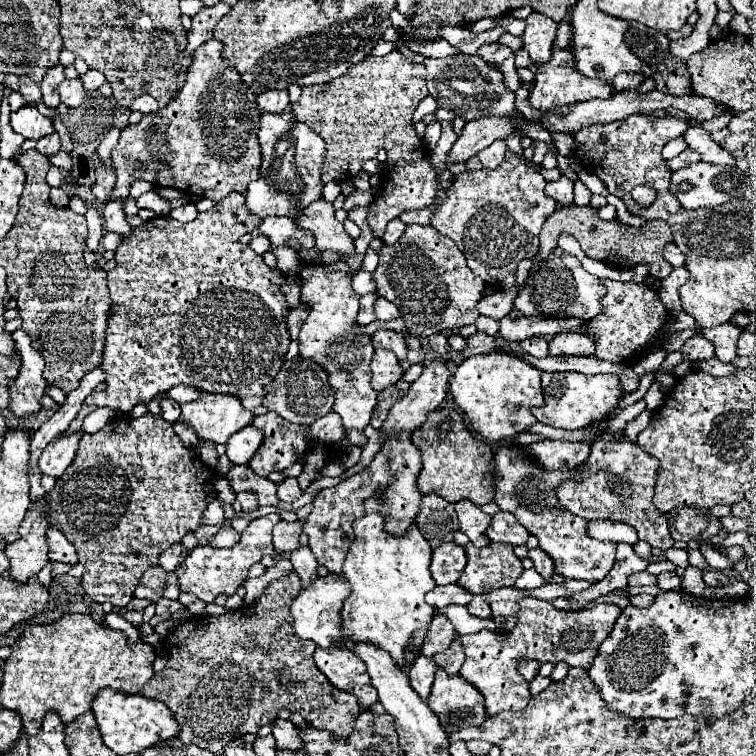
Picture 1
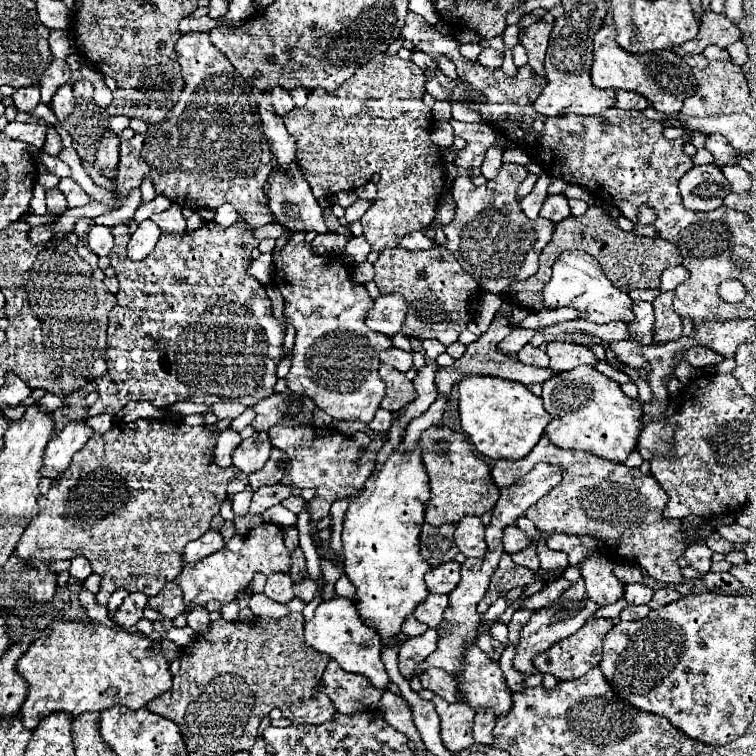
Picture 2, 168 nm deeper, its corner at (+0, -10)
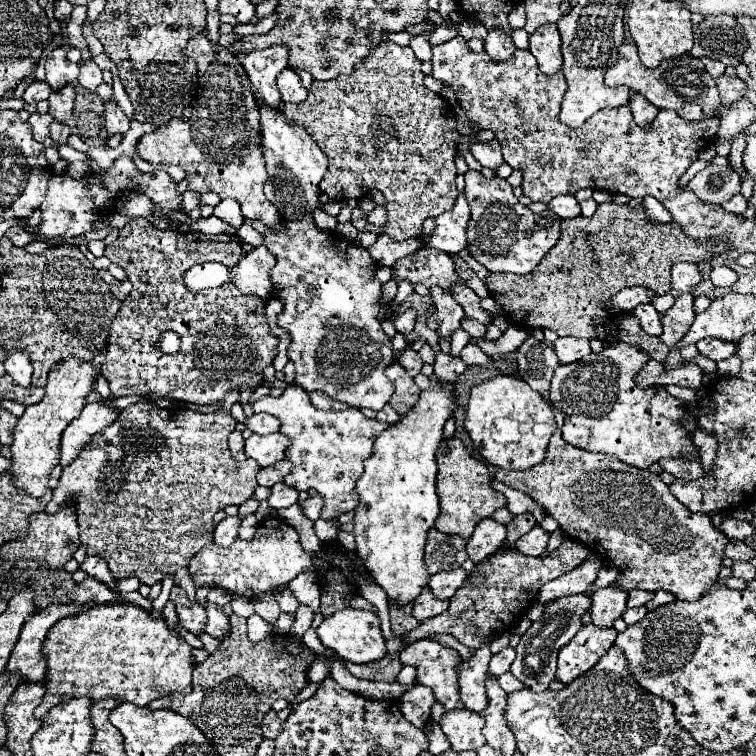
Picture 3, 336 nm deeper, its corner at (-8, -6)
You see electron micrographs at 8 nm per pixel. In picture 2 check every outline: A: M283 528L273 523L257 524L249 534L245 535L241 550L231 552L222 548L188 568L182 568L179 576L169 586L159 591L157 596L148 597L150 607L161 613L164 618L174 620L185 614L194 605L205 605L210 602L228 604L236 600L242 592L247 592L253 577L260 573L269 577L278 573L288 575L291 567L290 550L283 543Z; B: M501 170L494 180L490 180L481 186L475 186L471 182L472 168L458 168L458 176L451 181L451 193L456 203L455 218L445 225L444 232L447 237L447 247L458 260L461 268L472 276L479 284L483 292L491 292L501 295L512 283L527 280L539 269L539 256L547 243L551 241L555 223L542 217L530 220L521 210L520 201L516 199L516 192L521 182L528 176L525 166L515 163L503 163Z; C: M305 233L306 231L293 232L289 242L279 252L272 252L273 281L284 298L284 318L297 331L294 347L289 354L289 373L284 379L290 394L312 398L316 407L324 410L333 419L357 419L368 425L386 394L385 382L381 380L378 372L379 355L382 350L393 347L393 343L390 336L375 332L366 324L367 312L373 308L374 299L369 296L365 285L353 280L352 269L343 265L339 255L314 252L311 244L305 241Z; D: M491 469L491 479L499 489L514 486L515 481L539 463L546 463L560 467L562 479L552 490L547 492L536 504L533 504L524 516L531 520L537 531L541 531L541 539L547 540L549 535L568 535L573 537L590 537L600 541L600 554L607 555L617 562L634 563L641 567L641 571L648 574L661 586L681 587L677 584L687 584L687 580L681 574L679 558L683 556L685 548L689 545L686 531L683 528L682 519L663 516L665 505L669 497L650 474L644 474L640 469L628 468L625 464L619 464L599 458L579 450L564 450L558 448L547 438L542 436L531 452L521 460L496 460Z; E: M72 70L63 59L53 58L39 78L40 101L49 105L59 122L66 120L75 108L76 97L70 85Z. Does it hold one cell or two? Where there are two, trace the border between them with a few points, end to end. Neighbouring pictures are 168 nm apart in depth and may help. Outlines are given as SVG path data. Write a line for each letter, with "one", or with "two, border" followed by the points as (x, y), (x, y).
A: two, border (174, 582), (181, 589), (184, 603), (188, 608)
B: one
C: one
D: one
E: two, border (69, 83), (65, 83), (52, 95), (49, 104)

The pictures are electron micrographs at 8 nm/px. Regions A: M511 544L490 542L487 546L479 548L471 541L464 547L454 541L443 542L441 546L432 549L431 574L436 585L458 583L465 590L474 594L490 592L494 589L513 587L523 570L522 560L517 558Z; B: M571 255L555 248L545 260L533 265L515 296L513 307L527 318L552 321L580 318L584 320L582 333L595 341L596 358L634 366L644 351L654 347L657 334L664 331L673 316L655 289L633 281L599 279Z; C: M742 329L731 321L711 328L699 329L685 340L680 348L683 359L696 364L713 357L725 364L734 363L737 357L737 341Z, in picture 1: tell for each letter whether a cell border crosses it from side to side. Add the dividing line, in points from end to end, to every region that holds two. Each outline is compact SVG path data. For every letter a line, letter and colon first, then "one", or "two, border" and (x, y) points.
A: two, border (464, 547), (466, 563), (456, 580), (457, 582)
B: two, border (600, 279), (604, 292), (599, 299), (599, 312), (584, 321)
C: two, border (698, 330), (714, 348), (714, 356)

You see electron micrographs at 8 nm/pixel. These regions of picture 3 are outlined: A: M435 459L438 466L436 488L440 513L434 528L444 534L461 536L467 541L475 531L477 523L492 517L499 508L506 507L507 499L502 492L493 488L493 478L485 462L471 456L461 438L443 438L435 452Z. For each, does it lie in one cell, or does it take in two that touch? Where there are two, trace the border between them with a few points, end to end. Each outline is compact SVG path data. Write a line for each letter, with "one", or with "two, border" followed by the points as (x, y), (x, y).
A: one

